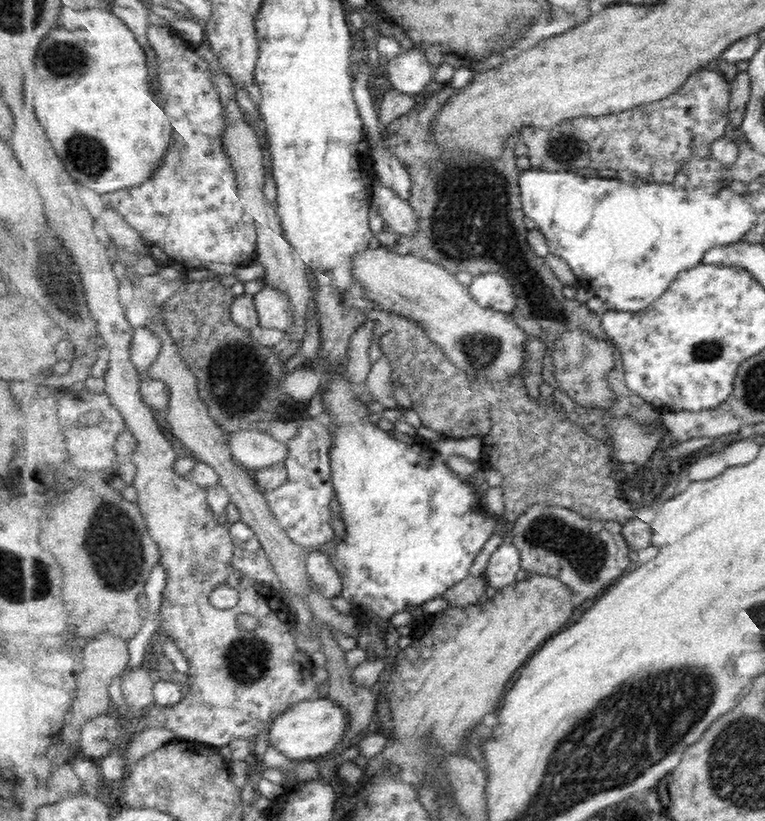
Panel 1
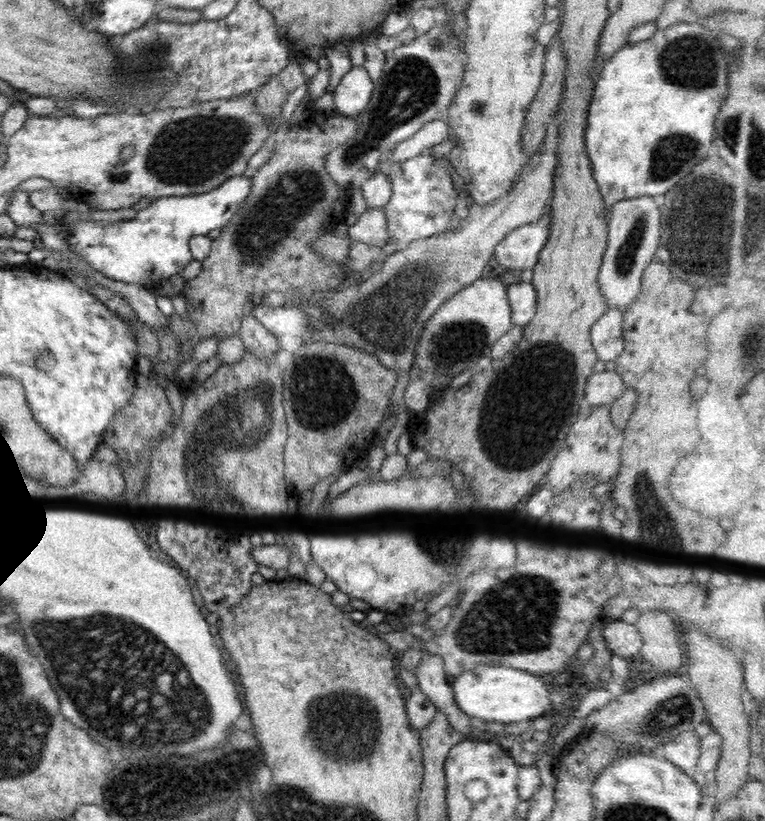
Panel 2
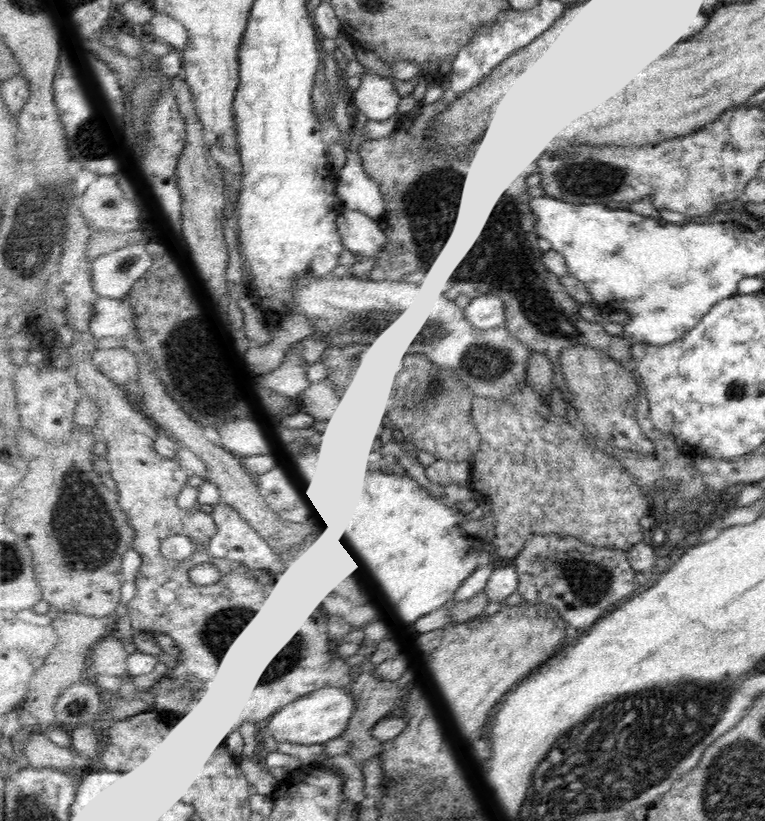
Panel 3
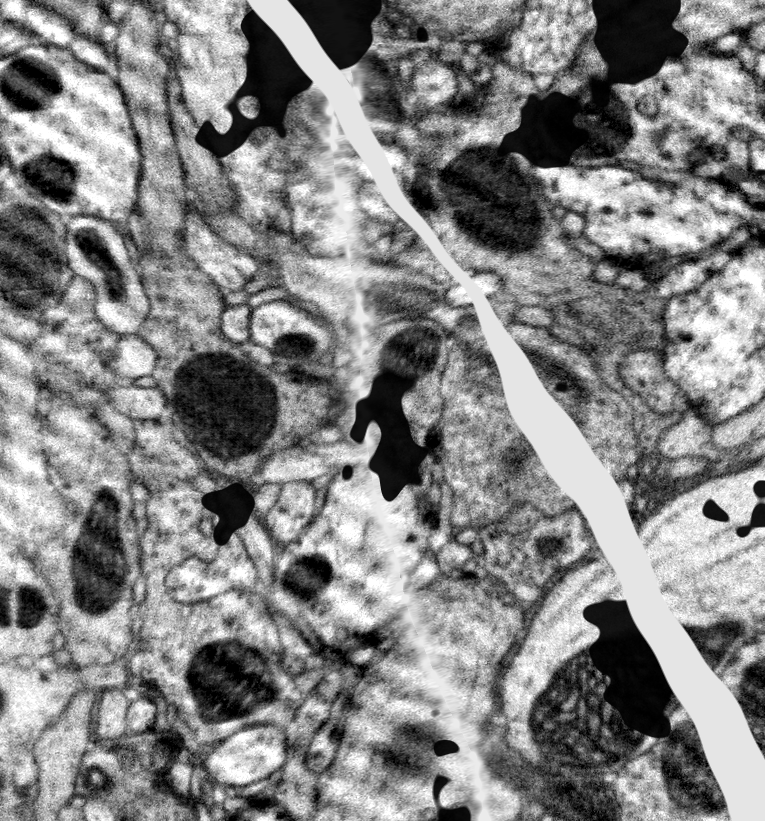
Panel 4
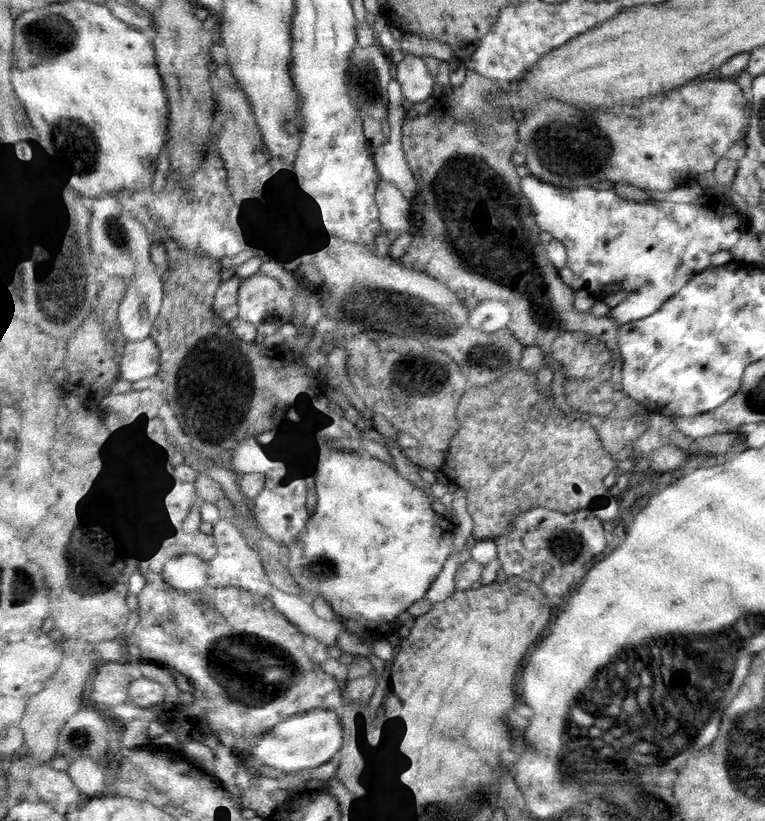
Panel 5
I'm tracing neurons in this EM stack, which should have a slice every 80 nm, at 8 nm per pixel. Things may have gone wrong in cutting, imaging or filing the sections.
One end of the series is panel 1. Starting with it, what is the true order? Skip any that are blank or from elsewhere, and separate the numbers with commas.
1, 3, 5, 4, 2

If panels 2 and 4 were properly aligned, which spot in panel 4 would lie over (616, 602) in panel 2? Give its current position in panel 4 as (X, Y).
(142, 679)

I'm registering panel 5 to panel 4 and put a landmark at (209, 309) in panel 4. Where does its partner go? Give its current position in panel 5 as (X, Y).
(209, 286)

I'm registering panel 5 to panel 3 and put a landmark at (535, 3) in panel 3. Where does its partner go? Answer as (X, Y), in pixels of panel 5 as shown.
(571, 2)

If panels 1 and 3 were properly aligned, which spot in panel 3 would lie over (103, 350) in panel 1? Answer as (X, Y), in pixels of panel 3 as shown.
(62, 320)

